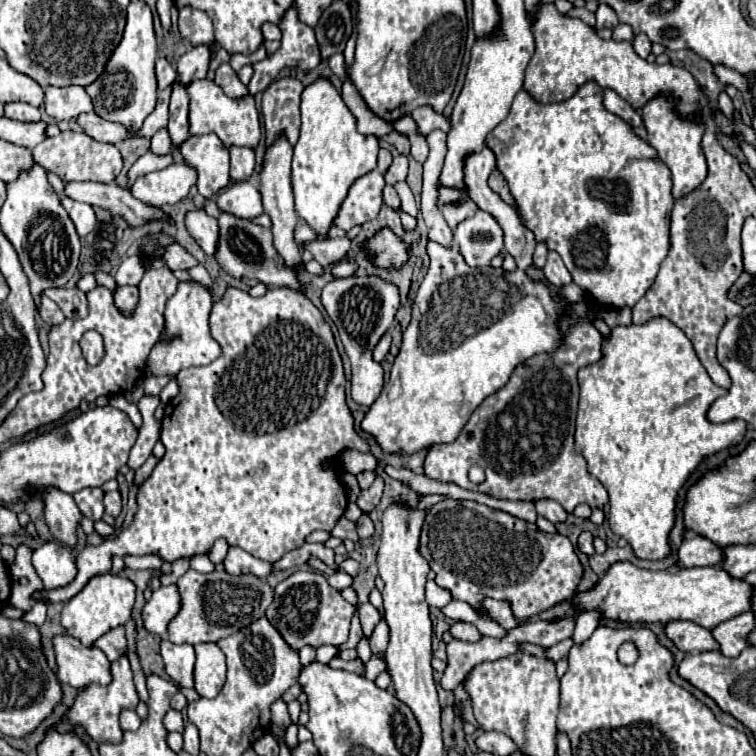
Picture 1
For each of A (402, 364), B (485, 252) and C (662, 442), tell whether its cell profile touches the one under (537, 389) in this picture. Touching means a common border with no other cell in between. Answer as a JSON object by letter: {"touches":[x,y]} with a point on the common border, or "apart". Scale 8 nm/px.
{"A":{"touches":[507,381]},"B":"apart","C":{"touches":[575,425]}}

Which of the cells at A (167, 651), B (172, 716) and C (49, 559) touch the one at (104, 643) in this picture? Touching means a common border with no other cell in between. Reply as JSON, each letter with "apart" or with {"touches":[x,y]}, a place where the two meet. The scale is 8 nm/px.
{"A":"apart","B":"apart","C":"apart"}

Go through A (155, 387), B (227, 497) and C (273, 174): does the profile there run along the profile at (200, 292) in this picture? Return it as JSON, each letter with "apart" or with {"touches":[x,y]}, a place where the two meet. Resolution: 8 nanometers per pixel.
{"A":{"touches":[160,375]},"B":{"touches":[213,340]},"C":"apart"}

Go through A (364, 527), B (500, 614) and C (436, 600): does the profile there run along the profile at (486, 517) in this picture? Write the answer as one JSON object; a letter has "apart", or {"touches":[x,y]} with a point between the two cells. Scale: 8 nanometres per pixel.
{"A":"apart","B":{"touches":[502,601]},"C":{"touches":[443,588]}}

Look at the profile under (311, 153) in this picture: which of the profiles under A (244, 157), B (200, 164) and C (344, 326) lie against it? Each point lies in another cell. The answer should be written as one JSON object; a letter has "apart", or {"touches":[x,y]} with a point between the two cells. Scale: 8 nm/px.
{"A":"apart","B":"apart","C":"apart"}

